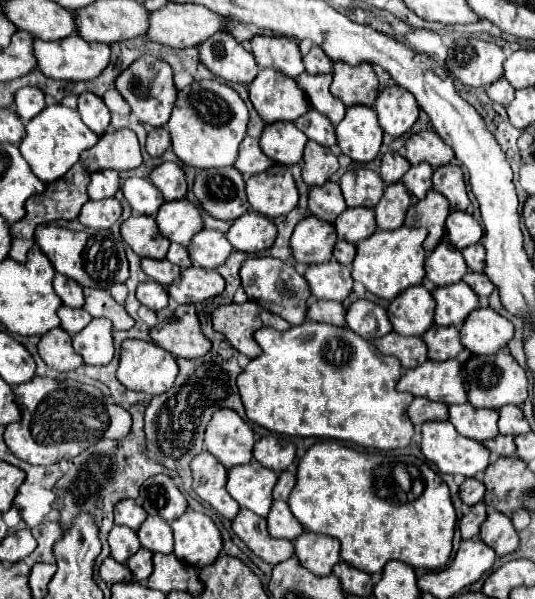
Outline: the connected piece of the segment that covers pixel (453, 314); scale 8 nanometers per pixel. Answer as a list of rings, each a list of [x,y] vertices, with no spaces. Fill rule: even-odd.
[[[453,283],[449,287],[437,287],[433,291],[435,297],[435,323],[437,325],[453,325],[453,327],[461,327],[463,321],[467,319],[467,315],[481,307],[479,305],[479,297],[475,295],[475,291],[465,283]]]

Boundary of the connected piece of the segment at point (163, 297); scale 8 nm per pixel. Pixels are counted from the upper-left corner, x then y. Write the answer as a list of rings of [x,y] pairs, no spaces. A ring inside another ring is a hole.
[[[147,281],[147,283],[141,283],[137,287],[137,299],[145,307],[149,307],[153,311],[159,311],[159,309],[163,309],[167,305],[169,295],[167,295],[167,289],[163,285],[159,285],[155,281]]]

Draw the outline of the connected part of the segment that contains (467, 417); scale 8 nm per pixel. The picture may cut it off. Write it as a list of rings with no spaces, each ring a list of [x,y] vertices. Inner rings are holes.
[[[469,403],[451,405],[449,407],[449,421],[453,427],[469,439],[479,443],[497,437],[497,411],[493,409],[473,409]]]

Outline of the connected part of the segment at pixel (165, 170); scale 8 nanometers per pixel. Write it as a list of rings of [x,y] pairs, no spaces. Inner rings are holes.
[[[161,163],[149,175],[153,185],[163,193],[165,199],[183,199],[187,193],[185,173],[177,163]]]

